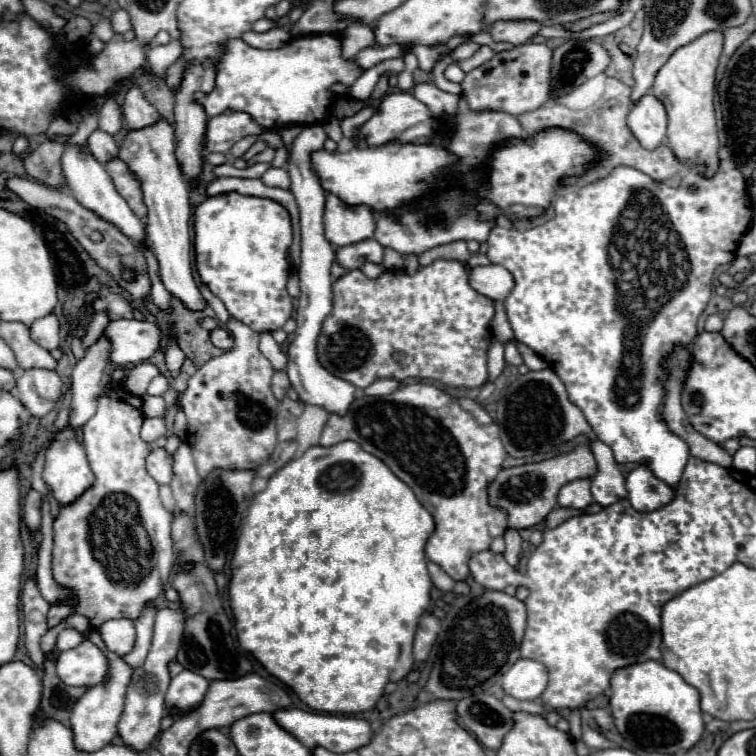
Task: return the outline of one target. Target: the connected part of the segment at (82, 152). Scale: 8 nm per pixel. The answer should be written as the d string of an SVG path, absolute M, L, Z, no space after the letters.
M66 144L66 150L62 154L62 172L64 172L64 178L68 182L70 192L74 194L74 198L84 208L88 208L88 210L96 212L100 218L112 222L128 238L132 238L136 242L136 246L142 246L142 242L146 238L146 232L144 232L144 226L142 226L140 218L132 214L132 210L128 208L126 200L116 192L116 188L114 188L110 176L106 174L104 166L86 150L86 146L82 146L82 144Z

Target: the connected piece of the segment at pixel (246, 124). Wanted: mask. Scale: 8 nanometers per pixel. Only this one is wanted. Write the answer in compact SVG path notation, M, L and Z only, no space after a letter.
M244 112L234 114L220 114L210 118L206 124L206 150L208 152L228 152L234 142L244 136L264 132L262 126L250 120Z

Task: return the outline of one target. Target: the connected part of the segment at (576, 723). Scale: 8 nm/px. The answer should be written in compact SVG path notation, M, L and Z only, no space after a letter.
M578 708L568 714L568 722L570 722L570 736L574 740L580 740L580 710Z

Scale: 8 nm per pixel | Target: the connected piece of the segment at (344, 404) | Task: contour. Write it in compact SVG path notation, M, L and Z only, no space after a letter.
M304 126L292 142L290 158L288 158L288 174L290 174L290 192L294 194L298 206L300 206L300 226L302 226L302 266L298 270L300 276L300 298L298 298L298 328L288 334L286 344L282 346L288 354L288 378L290 384L298 390L298 396L304 404L320 406L330 414L346 414L350 408L350 402L354 402L356 388L342 380L332 376L328 370L324 370L318 364L316 358L316 338L320 334L320 326L328 312L332 310L332 276L330 266L336 258L332 244L324 238L324 226L322 226L322 214L324 214L324 198L326 192L322 184L318 182L318 176L314 174L314 168L310 166L310 154L314 150L322 150L326 140L324 132L307 130Z

